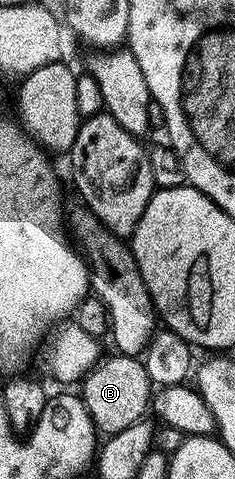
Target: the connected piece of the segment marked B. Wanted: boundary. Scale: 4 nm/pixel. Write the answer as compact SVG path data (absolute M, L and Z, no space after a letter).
M119 353L105 354L82 380L82 398L93 425L101 436L122 433L149 414L154 398L154 384L144 368L143 358Z

